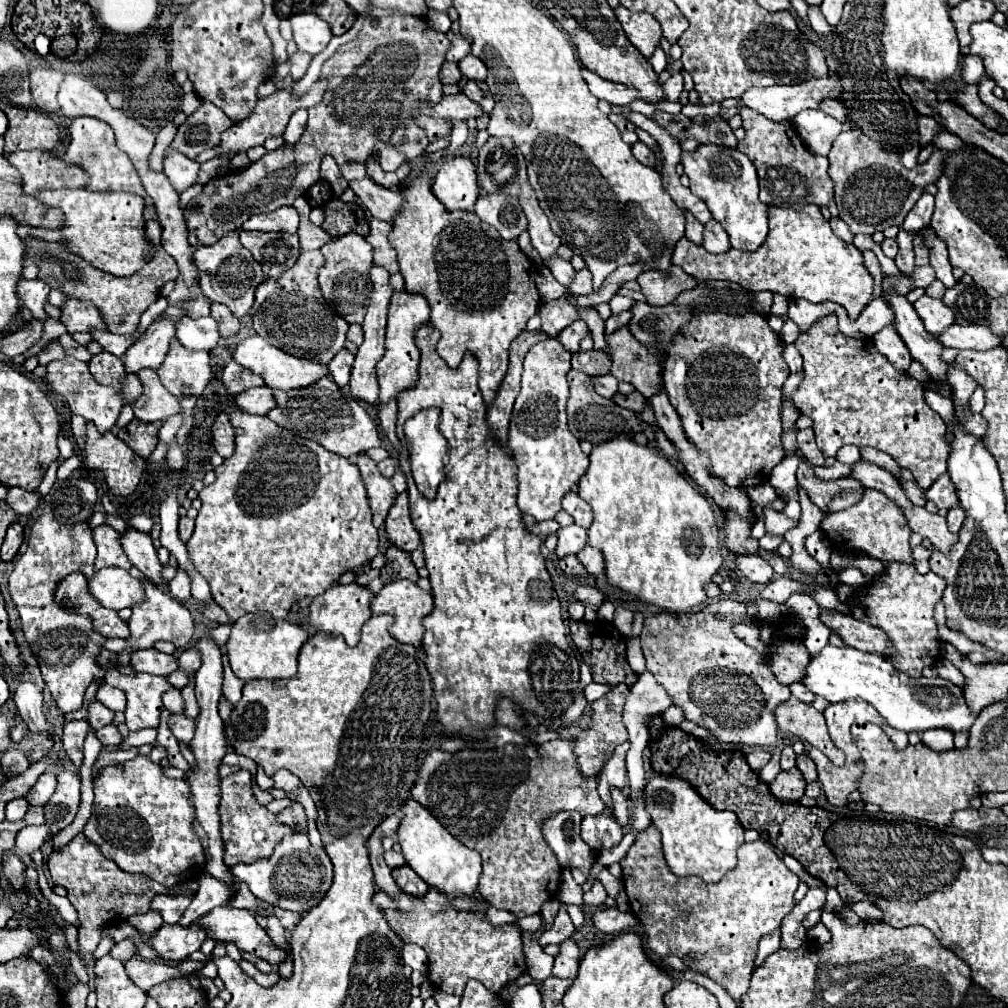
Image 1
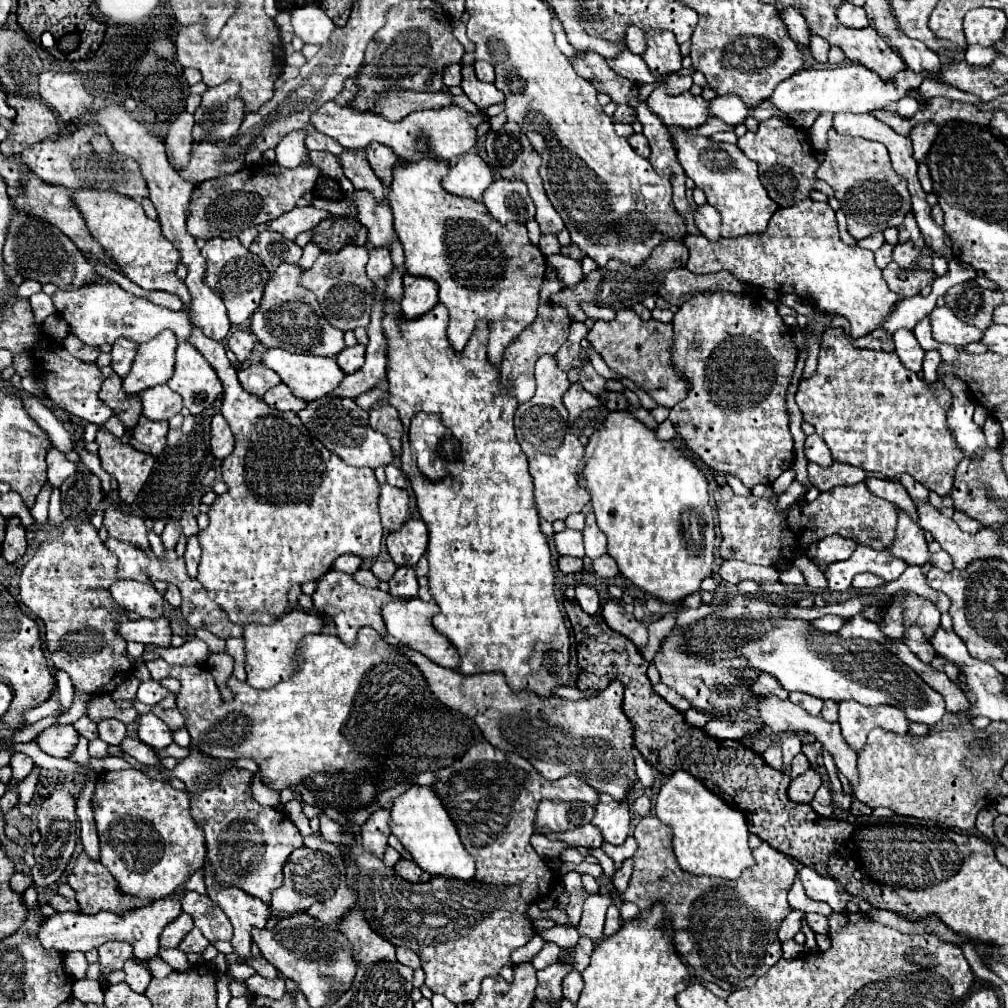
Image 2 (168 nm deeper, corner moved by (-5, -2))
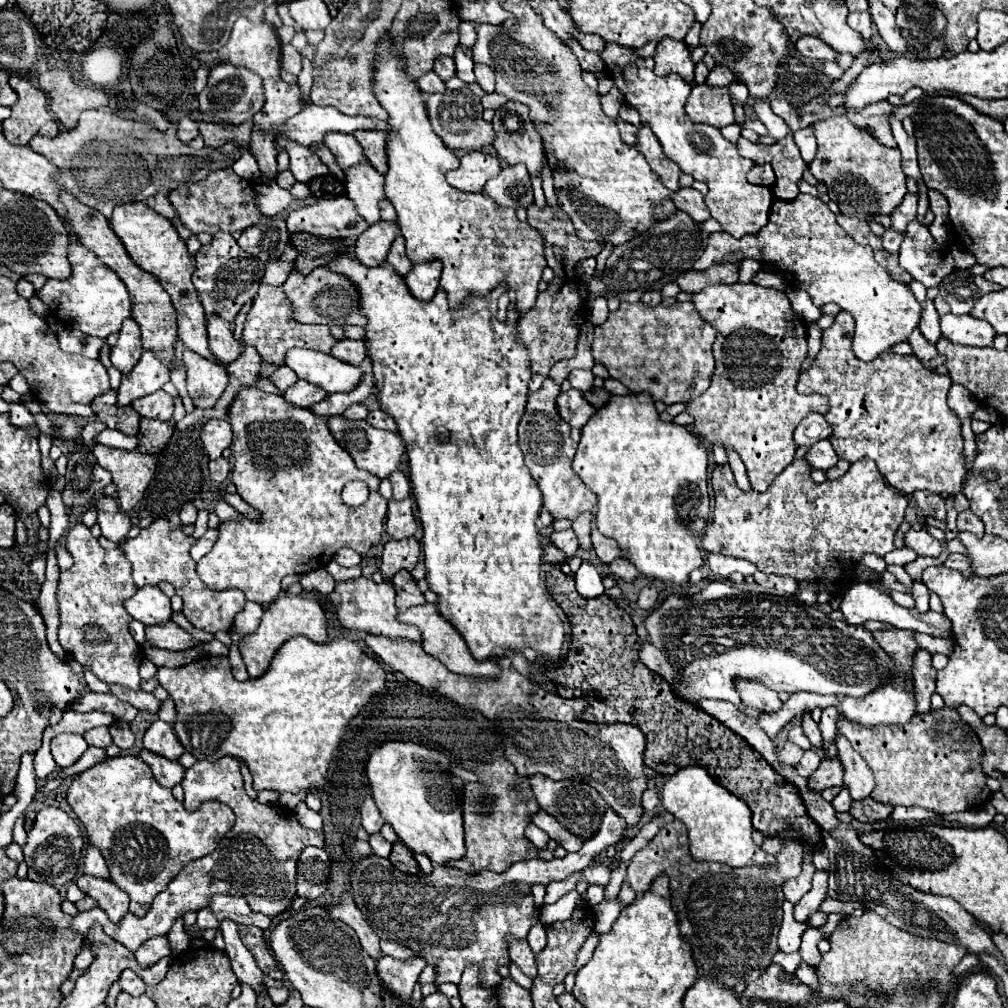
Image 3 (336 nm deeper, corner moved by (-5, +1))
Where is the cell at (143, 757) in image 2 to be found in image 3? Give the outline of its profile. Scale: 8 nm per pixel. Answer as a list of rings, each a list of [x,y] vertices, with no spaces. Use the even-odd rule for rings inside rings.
[[[146,749],[140,753],[140,759],[148,761],[148,765],[150,765],[152,773],[154,773],[156,781],[158,781],[162,787],[172,789],[172,787],[178,785],[178,783],[182,781],[182,777],[184,777],[184,767],[182,767],[178,761],[168,761],[168,759],[160,757],[160,755],[152,755],[152,753],[146,751]]]

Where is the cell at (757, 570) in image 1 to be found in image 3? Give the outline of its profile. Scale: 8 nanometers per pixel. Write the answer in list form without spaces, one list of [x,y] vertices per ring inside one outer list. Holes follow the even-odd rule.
[[[710,553],[706,557],[706,561],[708,561],[708,567],[712,569],[712,573],[718,577],[728,577],[734,571],[738,571],[742,575],[754,575],[756,573],[756,565],[752,565],[750,561],[744,561],[744,559],[734,559],[734,557]]]

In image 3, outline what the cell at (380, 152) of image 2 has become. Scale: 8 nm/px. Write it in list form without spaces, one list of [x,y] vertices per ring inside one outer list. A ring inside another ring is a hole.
[[[360,131],[354,135],[360,143],[360,147],[364,149],[366,159],[372,163],[372,167],[378,173],[386,173],[388,171],[388,161],[386,161],[386,133],[384,131]]]

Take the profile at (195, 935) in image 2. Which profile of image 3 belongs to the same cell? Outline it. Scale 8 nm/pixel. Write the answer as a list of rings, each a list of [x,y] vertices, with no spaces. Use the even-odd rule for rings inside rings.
[[[200,909],[198,911],[198,921],[196,921],[196,925],[200,927],[200,929],[206,929],[206,927],[212,927],[212,929],[216,929],[220,923],[216,921],[216,915],[212,913],[212,909]]]

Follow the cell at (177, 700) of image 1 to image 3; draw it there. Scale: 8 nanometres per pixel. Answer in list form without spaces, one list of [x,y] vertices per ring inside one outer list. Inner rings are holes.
[[[76,523],[66,539],[66,549],[74,557],[74,565],[60,573],[58,603],[60,603],[60,631],[58,639],[64,651],[80,665],[86,665],[98,679],[108,685],[124,685],[128,689],[140,689],[138,665],[142,663],[142,649],[132,639],[128,625],[132,617],[124,609],[124,601],[136,593],[132,581],[132,563],[124,557],[124,549],[104,549],[88,527]]]

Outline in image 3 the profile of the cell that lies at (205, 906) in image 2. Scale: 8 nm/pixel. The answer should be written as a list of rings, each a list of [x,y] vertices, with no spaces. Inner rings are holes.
[[[220,895],[220,897],[214,897],[208,907],[214,911],[218,921],[232,919],[234,923],[242,923],[242,925],[256,925],[262,931],[272,925],[272,917],[252,911],[244,897]]]

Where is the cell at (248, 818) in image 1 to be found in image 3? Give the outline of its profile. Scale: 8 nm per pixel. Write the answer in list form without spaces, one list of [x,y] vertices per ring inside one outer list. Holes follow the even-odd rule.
[[[226,755],[216,763],[208,761],[196,761],[184,775],[182,783],[184,787],[184,807],[190,811],[198,809],[202,801],[220,801],[226,803],[234,815],[236,825],[230,829],[220,845],[206,857],[200,857],[196,861],[190,861],[178,877],[162,891],[156,901],[152,903],[146,917],[138,919],[132,913],[120,921],[120,925],[114,925],[106,913],[96,907],[86,913],[78,913],[72,923],[72,931],[80,933],[82,937],[88,935],[92,923],[100,923],[104,927],[104,933],[112,937],[114,941],[122,943],[124,947],[136,951],[146,939],[156,935],[166,935],[170,927],[174,925],[178,915],[184,915],[186,911],[200,911],[202,907],[212,901],[216,895],[238,895],[244,897],[250,905],[250,909],[276,917],[284,911],[290,911],[294,899],[296,899],[296,863],[300,853],[306,847],[324,847],[324,833],[306,829],[298,823],[292,809],[282,805],[262,805],[258,801],[252,801],[244,791],[244,781],[240,773],[240,763],[236,757]]]

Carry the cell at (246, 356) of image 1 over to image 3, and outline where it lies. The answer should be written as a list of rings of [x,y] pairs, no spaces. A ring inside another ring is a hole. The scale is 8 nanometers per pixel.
[[[290,349],[286,355],[286,365],[300,379],[314,383],[328,393],[346,393],[348,389],[360,385],[360,377],[364,377],[362,367],[348,365],[346,361],[338,361],[330,353],[312,349]]]

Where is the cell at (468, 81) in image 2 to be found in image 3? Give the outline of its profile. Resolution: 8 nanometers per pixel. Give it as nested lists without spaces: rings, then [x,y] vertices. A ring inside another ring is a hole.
[[[458,45],[456,53],[454,53],[454,63],[456,63],[456,75],[458,75],[458,79],[462,79],[464,83],[474,83],[476,81],[474,71],[472,71],[472,67],[474,67],[472,49]]]

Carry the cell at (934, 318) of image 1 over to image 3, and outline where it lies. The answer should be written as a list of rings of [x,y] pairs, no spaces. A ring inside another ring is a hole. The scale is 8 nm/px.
[[[942,315],[940,317],[942,335],[958,345],[972,345],[972,347],[992,347],[996,331],[988,321],[980,321],[970,315]]]

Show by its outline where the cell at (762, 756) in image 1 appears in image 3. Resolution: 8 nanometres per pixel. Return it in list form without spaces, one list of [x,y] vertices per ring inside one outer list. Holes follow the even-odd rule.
[[[790,741],[784,745],[784,749],[778,751],[778,759],[784,765],[796,765],[800,761],[800,757],[804,755],[804,751],[798,745],[792,745]]]

